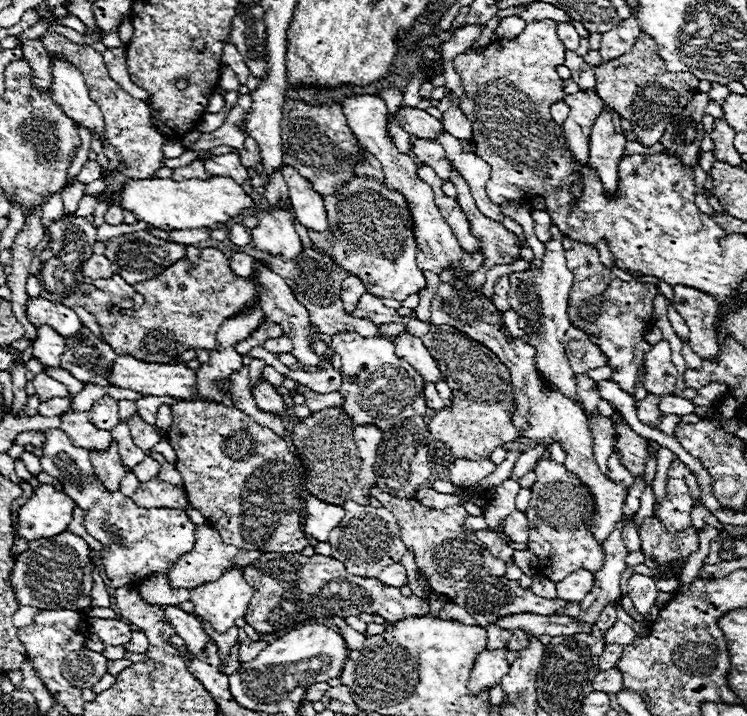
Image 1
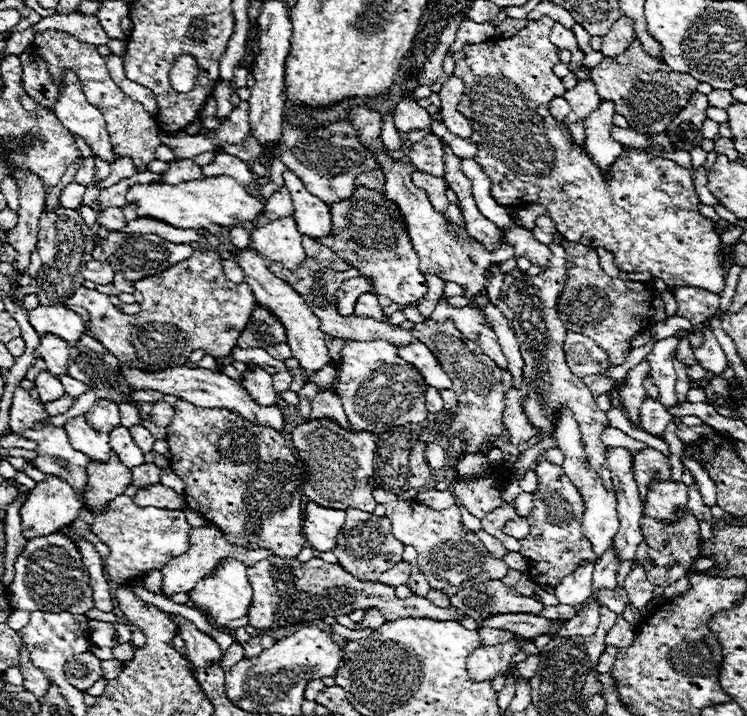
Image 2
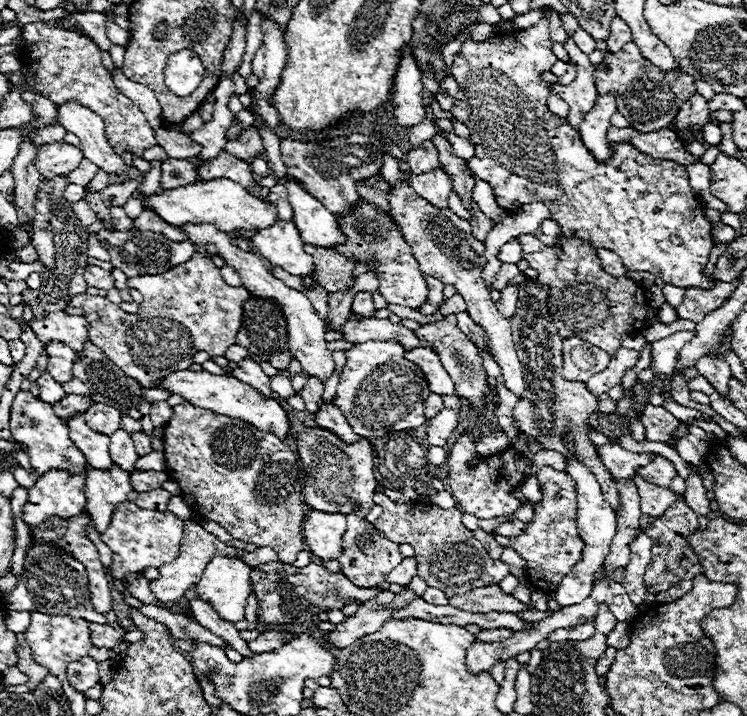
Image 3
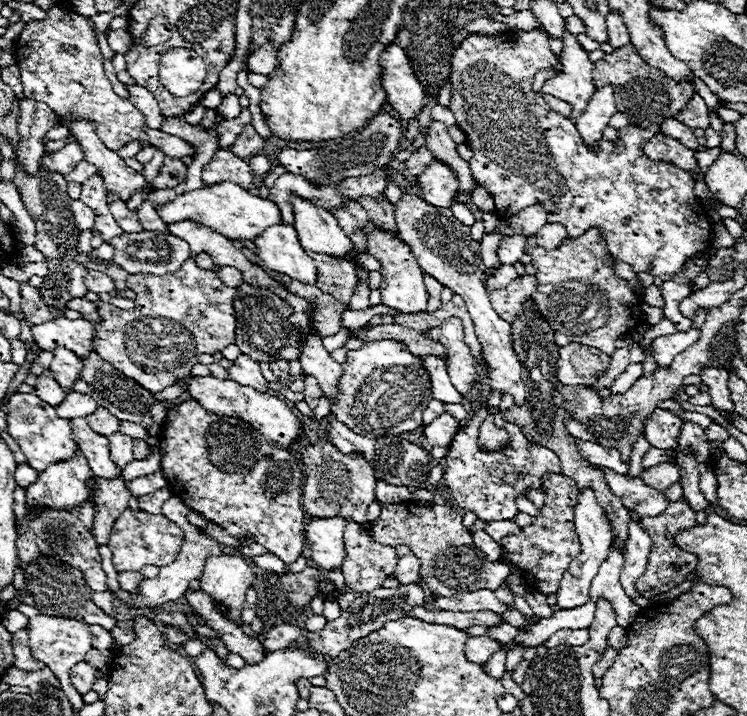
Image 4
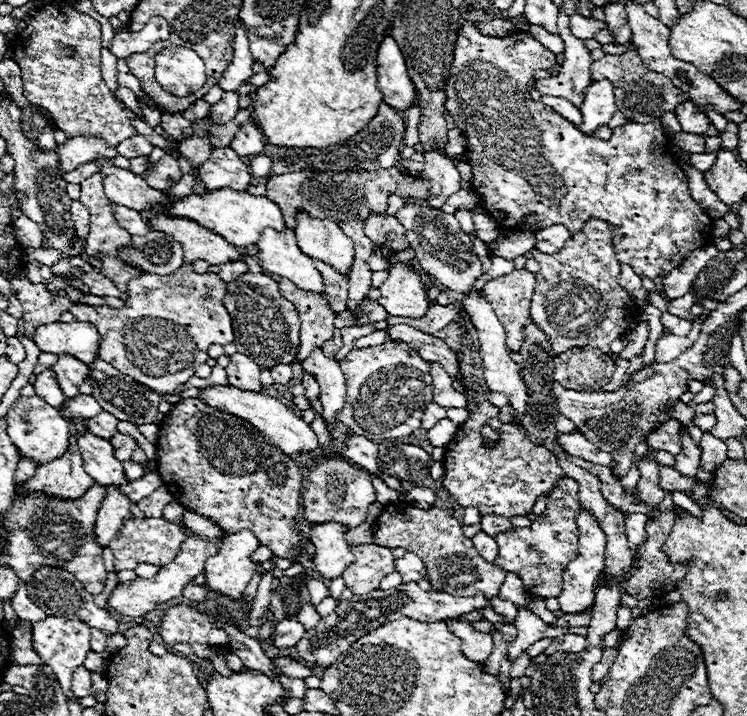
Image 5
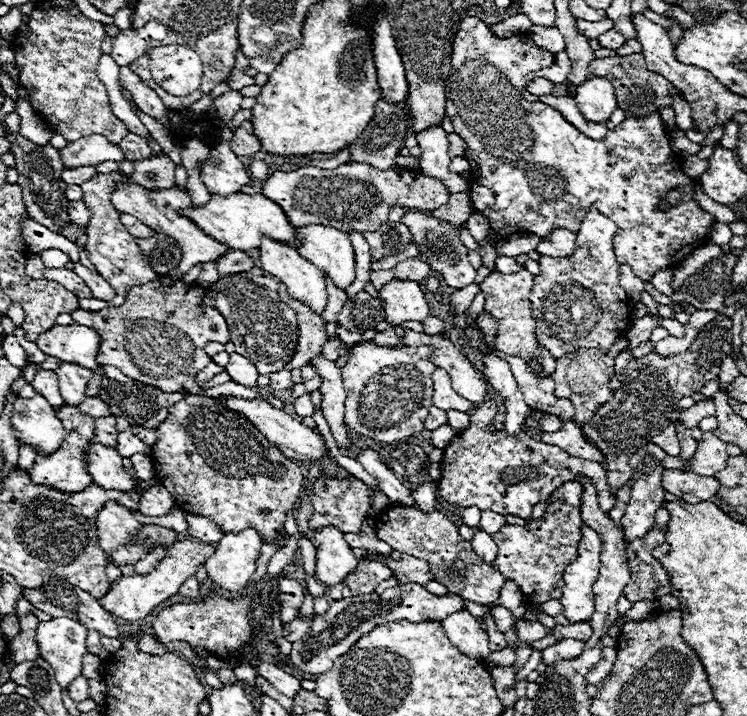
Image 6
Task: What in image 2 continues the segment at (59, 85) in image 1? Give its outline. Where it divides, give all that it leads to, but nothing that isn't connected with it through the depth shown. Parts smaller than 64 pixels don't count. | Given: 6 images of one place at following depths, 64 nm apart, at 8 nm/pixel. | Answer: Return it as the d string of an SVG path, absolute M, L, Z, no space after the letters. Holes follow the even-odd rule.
M66 70L64 78L66 78L66 86L54 104L58 120L66 130L74 132L86 142L94 158L114 164L116 158L108 140L104 116L92 104L86 102L86 96L82 96L82 90L74 72Z

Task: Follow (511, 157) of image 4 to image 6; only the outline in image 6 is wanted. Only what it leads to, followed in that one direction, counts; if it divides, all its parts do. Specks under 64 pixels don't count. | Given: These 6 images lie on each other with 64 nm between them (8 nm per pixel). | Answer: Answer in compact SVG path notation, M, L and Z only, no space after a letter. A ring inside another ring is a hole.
M466 16L460 26L458 26L458 32L454 36L454 42L452 42L452 72L450 72L450 78L448 78L448 86L444 88L444 94L446 94L446 116L450 118L452 126L454 126L454 132L466 142L466 154L464 158L470 162L470 198L472 198L472 206L474 206L474 212L476 214L482 214L488 222L490 222L490 228L494 232L488 234L486 240L480 242L480 250L478 254L482 256L482 262L484 266L494 272L496 270L496 258L498 258L498 252L496 252L496 244L500 240L506 240L510 238L512 234L522 234L522 232L528 232L528 234L538 234L540 238L542 236L548 236L552 230L558 230L558 228L566 228L570 232L578 232L580 224L582 224L582 218L586 216L586 212L590 212L592 208L602 212L606 218L610 218L618 230L612 238L612 248L614 248L614 256L616 256L616 262L618 264L630 264L634 274L648 282L658 270L666 270L666 268L672 268L676 264L680 264L684 260L684 256L688 256L698 244L702 244L702 240L708 236L710 228L716 224L716 218L708 212L704 212L700 208L700 204L694 200L694 180L690 176L686 176L680 168L680 162L678 162L678 156L672 152L670 148L670 138L668 138L668 132L666 132L666 126L662 126L662 118L658 116L658 112L652 112L650 116L646 118L638 118L638 116L628 116L620 126L616 126L614 130L610 130L608 136L604 136L602 140L592 140L588 136L584 136L578 128L574 128L558 110L542 104L542 102L528 102L522 98L522 90L526 88L526 82L528 82L528 74L530 72L536 72L536 70L542 70L542 68L548 68L554 64L554 54L536 46L530 36L526 34L520 34L520 36L512 36L512 38L498 38L494 36L494 32L488 28L488 24L484 24L482 20L474 18L474 16ZM674 184L682 184L682 190L684 190L684 196L682 196L682 202L668 210L668 212L656 212L656 202L660 200L662 192L666 192L666 188L672 188Z

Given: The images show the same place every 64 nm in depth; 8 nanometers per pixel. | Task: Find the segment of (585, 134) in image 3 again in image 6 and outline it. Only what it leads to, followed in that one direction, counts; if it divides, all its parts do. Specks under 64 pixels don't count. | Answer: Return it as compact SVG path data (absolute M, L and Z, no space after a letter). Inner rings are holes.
M602 76L586 78L574 96L582 116L590 122L606 122L616 110L614 86Z

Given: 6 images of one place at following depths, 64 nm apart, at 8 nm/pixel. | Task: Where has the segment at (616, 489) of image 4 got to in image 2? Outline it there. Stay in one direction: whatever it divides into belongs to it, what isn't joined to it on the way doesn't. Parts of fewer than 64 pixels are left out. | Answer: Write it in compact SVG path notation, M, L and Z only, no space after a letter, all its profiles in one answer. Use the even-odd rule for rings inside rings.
M652 482L648 488L644 514L656 520L672 518L674 508L684 508L688 502L688 488L682 482Z

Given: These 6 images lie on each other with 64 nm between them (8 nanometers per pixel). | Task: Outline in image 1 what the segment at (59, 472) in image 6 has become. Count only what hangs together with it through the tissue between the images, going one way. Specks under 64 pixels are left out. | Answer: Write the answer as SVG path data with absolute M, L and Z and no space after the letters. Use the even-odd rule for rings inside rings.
M50 484L34 488L32 498L18 510L18 534L24 540L48 538L64 532L72 520L76 502L64 492Z

